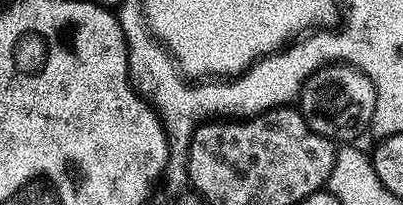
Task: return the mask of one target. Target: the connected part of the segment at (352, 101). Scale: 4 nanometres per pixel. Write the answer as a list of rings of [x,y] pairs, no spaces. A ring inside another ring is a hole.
[[[330,63],[322,65],[305,80],[301,89],[299,108],[307,127],[319,135],[328,137],[334,143],[353,143],[364,129],[372,126],[373,112],[377,110],[377,92],[354,65]]]

